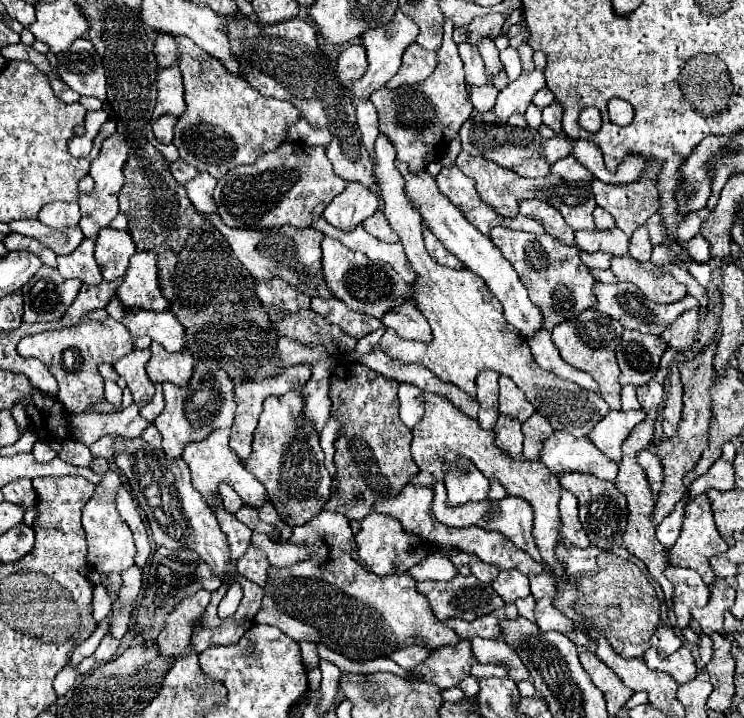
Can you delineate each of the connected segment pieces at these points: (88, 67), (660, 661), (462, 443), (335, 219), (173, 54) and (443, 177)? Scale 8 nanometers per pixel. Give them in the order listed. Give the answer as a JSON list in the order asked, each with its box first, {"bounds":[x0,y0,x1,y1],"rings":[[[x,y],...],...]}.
[{"bounds":[57,38,105,102],"rings":[[[79,38],[65,52],[59,52],[57,70],[63,82],[79,96],[93,96],[105,102],[105,68],[89,40]]]},{"bounds":[643,646,697,684],"rings":[[[681,646],[677,652],[673,652],[667,658],[659,656],[655,648],[649,648],[643,654],[643,662],[651,670],[669,674],[677,684],[685,684],[685,682],[689,682],[689,680],[693,680],[697,676],[697,666],[695,666],[693,654],[691,654],[691,650],[687,646]]]},{"bounds":[411,394,565,578],"rings":[[[423,394],[425,396],[425,416],[423,420],[413,428],[413,442],[411,442],[411,452],[413,460],[419,464],[421,476],[427,480],[443,480],[441,464],[443,456],[453,450],[455,454],[473,460],[473,464],[487,476],[487,478],[497,478],[501,484],[507,488],[509,496],[519,496],[527,500],[533,508],[535,520],[533,520],[533,538],[535,544],[541,552],[541,558],[555,570],[559,578],[565,576],[565,570],[555,558],[555,546],[561,544],[563,540],[559,538],[559,480],[551,476],[551,472],[535,462],[535,460],[513,460],[505,452],[501,452],[495,446],[495,432],[493,430],[483,430],[477,420],[467,418],[463,412],[459,412],[451,402],[447,402],[441,396],[435,394]]]},{"bounds":[323,184,379,230],"rings":[[[347,184],[347,188],[333,198],[333,202],[323,210],[325,220],[341,230],[353,230],[363,220],[367,220],[379,206],[375,192],[361,184]]]},{"bounds":[155,34,177,68],"rings":[[[159,34],[155,38],[155,56],[157,56],[157,64],[159,68],[167,68],[167,66],[173,66],[177,64],[177,44],[173,40],[173,36],[169,34]]]},{"bounds":[437,164,545,234],"rings":[[[455,164],[445,166],[437,174],[437,186],[455,206],[461,208],[465,218],[473,226],[477,226],[483,234],[489,234],[491,228],[495,228],[495,226],[505,226],[505,228],[511,228],[511,230],[545,234],[545,228],[533,218],[527,218],[527,216],[521,216],[521,214],[517,218],[499,216],[491,206],[487,206],[479,198],[477,190],[475,190],[475,182],[471,178],[467,178]]]}]

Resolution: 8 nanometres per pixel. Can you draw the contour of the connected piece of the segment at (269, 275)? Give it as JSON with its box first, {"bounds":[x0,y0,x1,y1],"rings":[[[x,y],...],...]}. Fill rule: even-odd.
{"bounds":[207,214,333,298],"rings":[[[209,214],[207,220],[225,236],[231,250],[239,258],[239,262],[253,274],[253,278],[261,282],[269,282],[273,278],[285,280],[289,286],[301,288],[305,296],[321,296],[333,298],[329,292],[325,278],[321,276],[321,240],[325,238],[315,228],[295,228],[295,226],[279,226],[271,230],[243,230],[243,228],[229,228],[217,214]]]}

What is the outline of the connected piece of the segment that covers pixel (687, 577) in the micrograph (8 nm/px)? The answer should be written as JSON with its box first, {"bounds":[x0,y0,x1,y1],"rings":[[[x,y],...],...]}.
{"bounds":[665,566,709,628],"rings":[[[667,566],[665,576],[675,586],[675,592],[673,592],[675,622],[679,628],[685,628],[689,626],[691,610],[697,606],[705,606],[709,602],[709,586],[703,584],[697,572],[677,568],[677,566]]]}

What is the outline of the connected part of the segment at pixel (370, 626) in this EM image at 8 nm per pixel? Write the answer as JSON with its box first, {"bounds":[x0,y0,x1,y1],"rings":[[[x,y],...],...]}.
{"bounds":[255,512,459,660],"rings":[[[319,512],[317,518],[309,520],[309,524],[295,526],[293,538],[295,544],[305,544],[313,550],[313,556],[301,564],[289,568],[271,568],[269,582],[265,586],[263,606],[255,618],[257,624],[271,624],[283,630],[297,642],[309,640],[323,644],[351,660],[373,660],[383,658],[399,646],[409,646],[409,642],[425,642],[429,650],[437,650],[441,646],[457,644],[459,636],[447,628],[441,620],[435,618],[431,606],[423,594],[415,590],[415,580],[409,574],[391,574],[377,576],[363,566],[359,566],[345,550],[355,548],[353,532],[349,528],[349,520],[339,512]]]}

